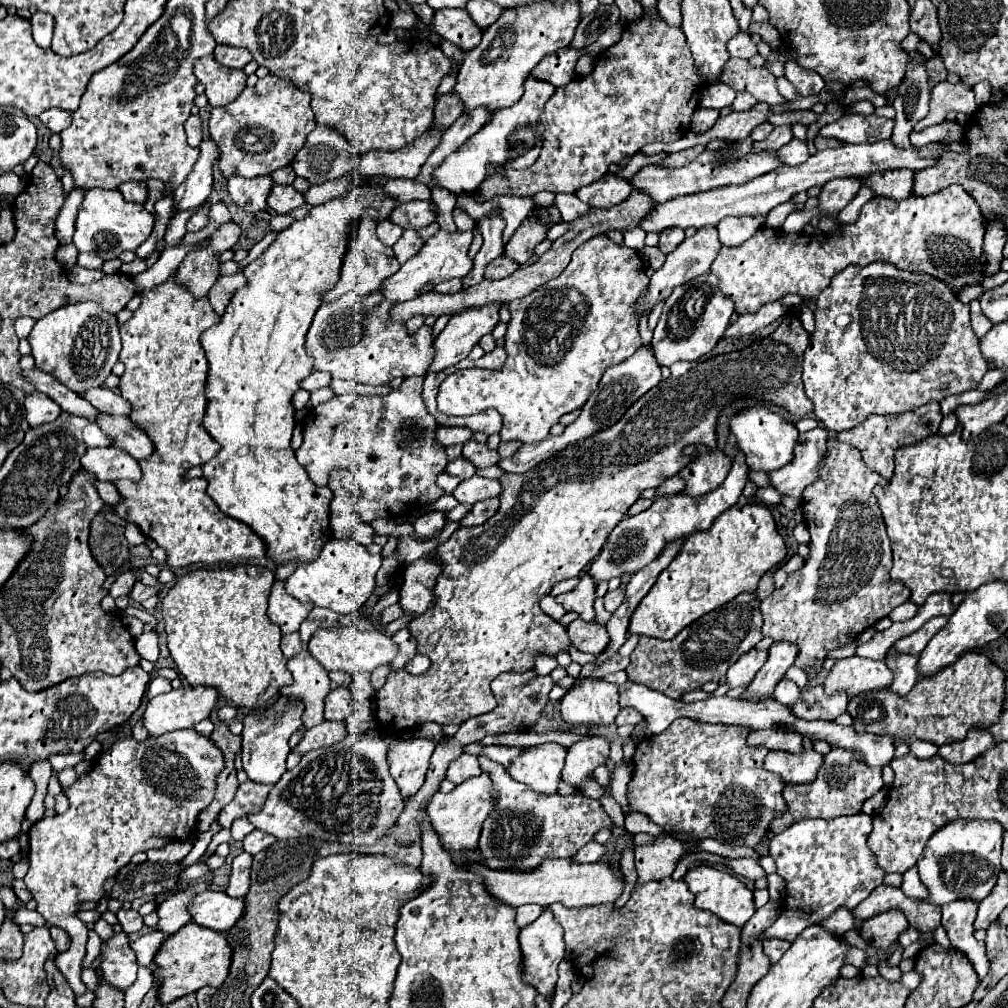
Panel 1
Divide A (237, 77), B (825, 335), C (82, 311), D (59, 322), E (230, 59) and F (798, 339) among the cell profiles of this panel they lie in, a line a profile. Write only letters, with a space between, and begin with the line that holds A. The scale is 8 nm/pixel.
A
B
C D
E
F

